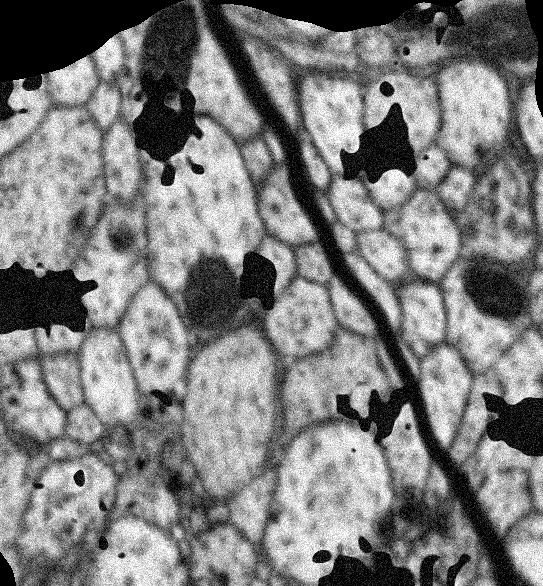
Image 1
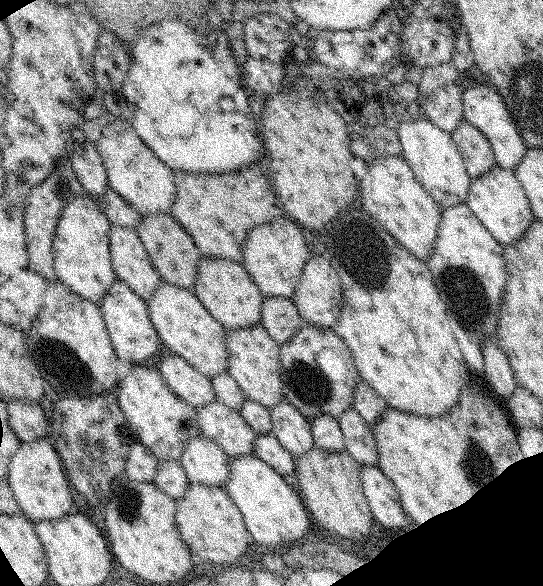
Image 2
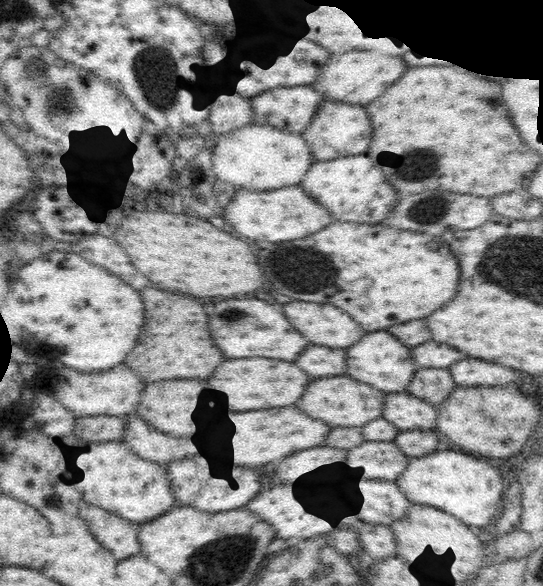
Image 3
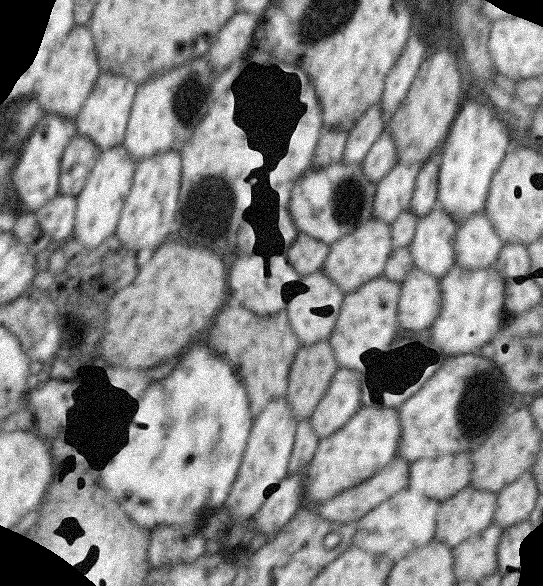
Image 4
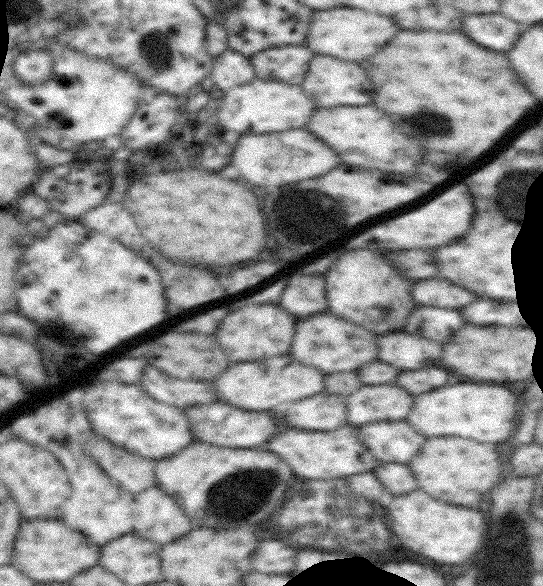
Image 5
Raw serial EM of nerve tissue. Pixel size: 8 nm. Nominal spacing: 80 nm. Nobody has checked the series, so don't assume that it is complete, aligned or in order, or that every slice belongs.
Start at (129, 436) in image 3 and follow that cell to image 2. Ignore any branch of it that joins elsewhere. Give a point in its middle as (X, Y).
(130, 263)

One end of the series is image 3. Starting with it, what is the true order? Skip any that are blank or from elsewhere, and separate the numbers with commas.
3, 5, 1, 4, 2

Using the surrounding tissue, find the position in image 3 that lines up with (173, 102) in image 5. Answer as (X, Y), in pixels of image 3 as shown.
(173, 137)

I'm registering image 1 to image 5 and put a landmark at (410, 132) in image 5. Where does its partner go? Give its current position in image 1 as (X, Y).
(93, 238)

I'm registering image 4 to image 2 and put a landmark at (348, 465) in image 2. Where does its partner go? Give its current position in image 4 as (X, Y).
(396, 113)

